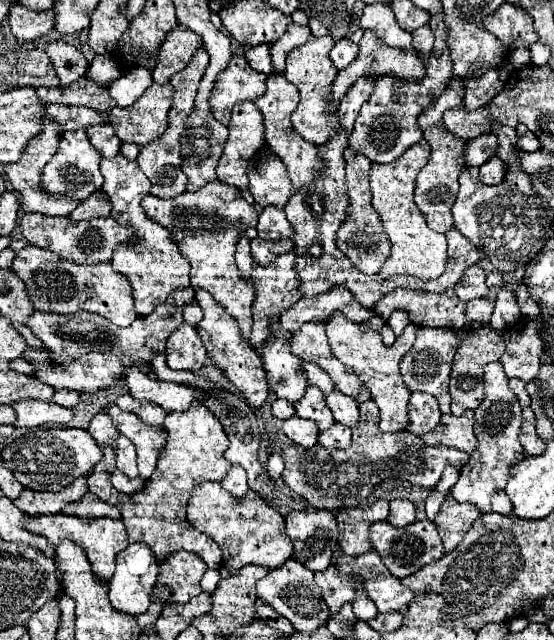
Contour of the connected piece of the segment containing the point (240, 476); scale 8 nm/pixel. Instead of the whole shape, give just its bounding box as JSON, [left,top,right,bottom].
[220,466,248,498]

